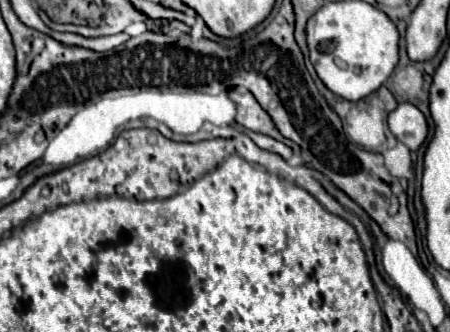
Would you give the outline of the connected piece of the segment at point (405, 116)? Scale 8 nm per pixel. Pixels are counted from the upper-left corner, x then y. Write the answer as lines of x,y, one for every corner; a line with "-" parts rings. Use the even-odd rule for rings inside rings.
399,104
393,112
389,112
387,122
395,138
409,150
417,150
427,136
427,120
413,104

